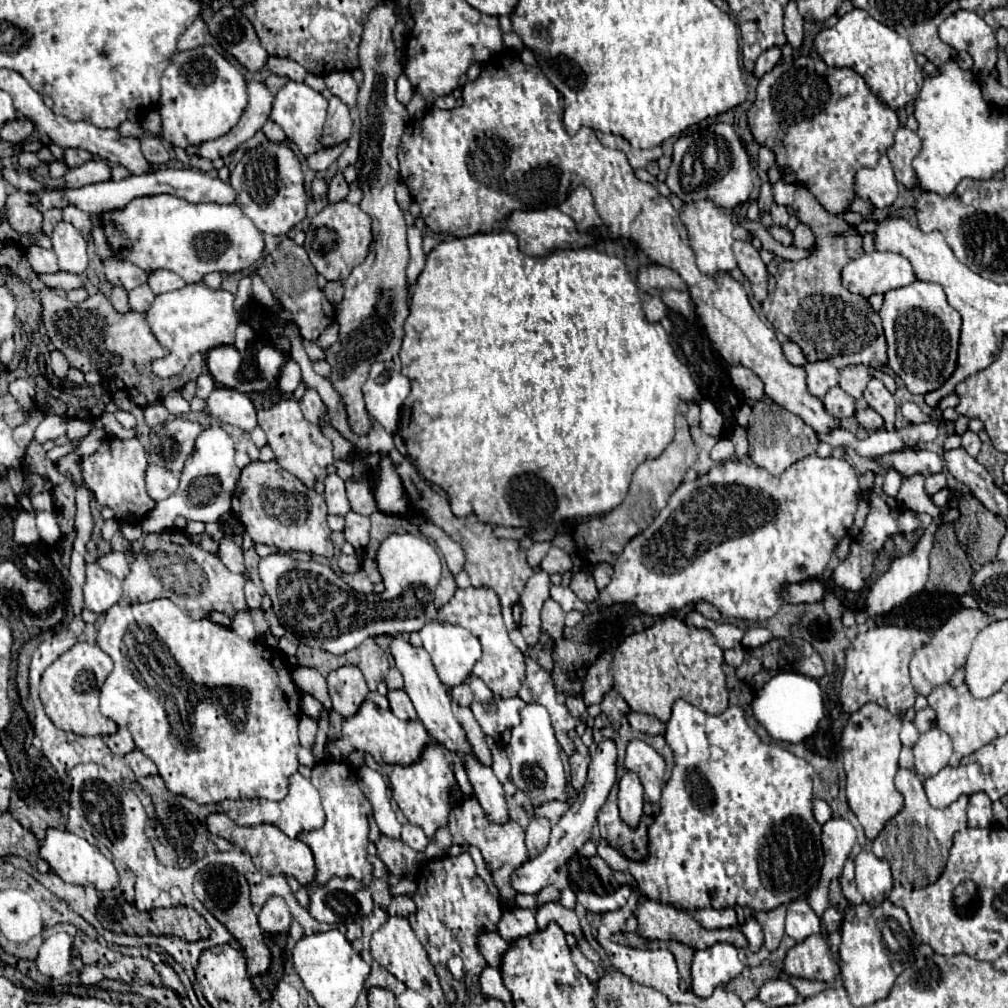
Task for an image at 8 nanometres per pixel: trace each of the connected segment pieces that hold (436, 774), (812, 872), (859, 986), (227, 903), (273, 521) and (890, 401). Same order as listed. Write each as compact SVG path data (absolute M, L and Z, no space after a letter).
M433 743L427 747L421 755L421 759L409 767L405 765L395 765L391 773L391 789L393 789L393 799L397 801L399 809L405 813L409 823L423 827L423 831L429 835L433 841L437 829L447 827L447 817L451 811L449 805L449 791L453 785L453 763L463 765L463 759L449 749L445 749L439 743Z
M677 699L673 703L671 709L671 717L667 721L667 731L665 731L665 739L673 749L675 755L675 767L671 773L671 779L667 781L667 785L663 787L663 797L661 797L661 813L655 817L655 821L649 825L649 841L647 841L647 859L643 861L643 865L633 863L633 871L631 875L635 877L637 885L641 887L641 891L659 903L669 903L671 907L677 907L681 911L697 911L697 909L705 909L705 907L713 907L713 909L723 909L723 907L751 907L755 911L771 911L779 905L787 905L795 899L805 899L807 891L811 891L821 875L821 867L823 867L823 847L821 847L821 825L815 821L813 817L813 789L811 789L811 775L813 775L813 767L793 755L791 751L787 751L781 745L767 745L763 743L757 733L747 725L745 721L745 713L741 707L727 707L725 713L719 715L707 715L703 711L699 711L697 707L693 707L691 703Z
M885 901L877 907L869 907L867 903L861 905L849 905L849 909L843 915L843 923L841 923L841 947L839 947L839 969L841 969L841 981L851 997L851 1003L855 1007L863 1007L863 1005L873 1005L879 999L885 999L897 979L897 975L907 969L911 965L911 961L915 961L917 957L917 945L919 941L913 935L909 917L905 913L905 909L895 907L891 901Z
M207 865L205 869L201 869L197 873L193 891L199 897L199 901L207 907L207 911L211 915L215 915L241 945L243 955L247 959L247 973L249 975L265 973L271 963L271 953L269 953L267 945L263 943L263 933L257 923L257 915L253 911L253 905L249 901L249 885L247 885L245 877L229 865Z
M251 461L241 469L241 479L237 483L235 495L233 495L233 515L245 525L247 535L255 543L265 543L269 547L277 547L283 551L307 551L313 555L323 555L323 557L333 557L333 543L329 539L331 529L327 525L327 505L323 495L315 493L313 489L305 487L295 475L289 471L281 469L279 463L273 461Z
M871 379L863 397L865 397L867 405L883 417L885 429L895 431L895 407L897 405L895 405L893 395L887 391L887 387L879 379Z

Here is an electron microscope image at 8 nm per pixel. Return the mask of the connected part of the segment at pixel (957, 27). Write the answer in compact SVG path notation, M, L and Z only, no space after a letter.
M959 9L947 17L939 27L939 37L957 51L971 53L975 61L975 73L989 75L997 63L997 39L991 29L977 13Z

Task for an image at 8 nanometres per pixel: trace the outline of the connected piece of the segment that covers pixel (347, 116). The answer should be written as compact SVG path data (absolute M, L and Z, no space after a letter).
M331 97L327 109L327 121L321 133L321 143L325 143L325 147L341 145L343 141L347 141L351 127L353 127L353 119L347 105L341 99Z

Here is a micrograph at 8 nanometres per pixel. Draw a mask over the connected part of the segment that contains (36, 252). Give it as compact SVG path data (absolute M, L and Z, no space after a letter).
M31 245L25 249L25 255L27 255L27 261L35 273L57 273L59 271L57 255L51 249Z

